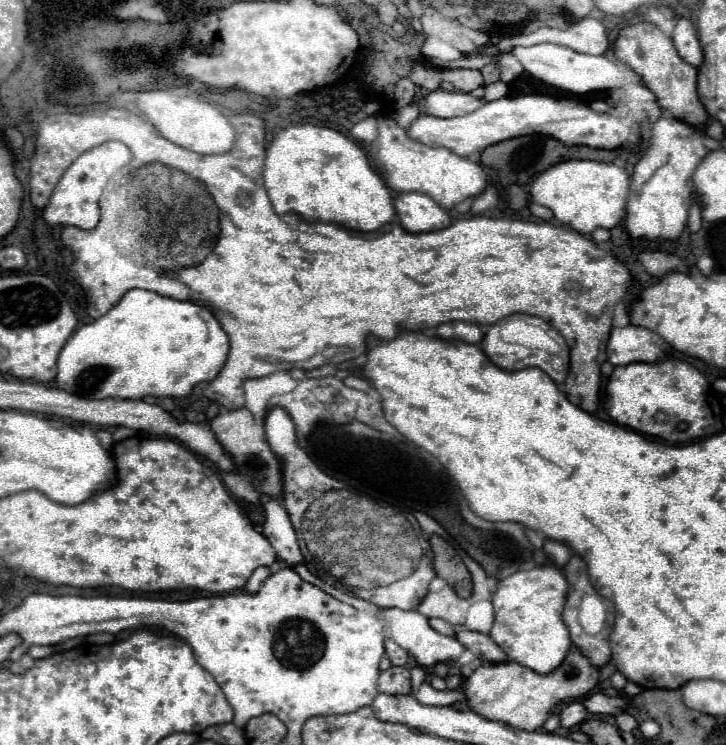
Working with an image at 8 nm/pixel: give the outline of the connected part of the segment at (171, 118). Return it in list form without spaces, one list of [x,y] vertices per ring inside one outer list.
[[[150,90],[150,92],[134,92],[134,104],[150,120],[150,124],[158,128],[158,132],[164,138],[182,148],[188,148],[198,154],[222,154],[228,152],[234,144],[236,132],[230,126],[228,118],[220,110],[216,110],[216,106],[204,100],[172,94],[168,90]]]

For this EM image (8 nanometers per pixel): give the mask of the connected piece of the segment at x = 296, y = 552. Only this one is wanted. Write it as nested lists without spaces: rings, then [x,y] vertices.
[[[262,494],[260,502],[262,502],[264,512],[266,512],[262,534],[274,546],[274,550],[278,554],[278,560],[288,562],[288,566],[302,564],[304,556],[300,552],[300,546],[298,546],[298,540],[296,540],[296,532],[292,528],[288,512],[280,504],[280,500],[274,498],[274,496]]]

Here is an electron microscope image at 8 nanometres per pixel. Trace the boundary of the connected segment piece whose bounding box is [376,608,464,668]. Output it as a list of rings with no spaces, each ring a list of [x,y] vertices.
[[[384,608],[378,610],[376,616],[382,620],[384,628],[388,630],[388,638],[394,640],[398,646],[402,646],[414,660],[418,666],[428,668],[434,666],[438,662],[448,662],[448,660],[458,660],[460,654],[464,652],[464,646],[450,636],[444,636],[440,632],[436,632],[434,628],[430,628],[428,624],[428,616],[420,614],[418,610],[400,610],[400,608]]]

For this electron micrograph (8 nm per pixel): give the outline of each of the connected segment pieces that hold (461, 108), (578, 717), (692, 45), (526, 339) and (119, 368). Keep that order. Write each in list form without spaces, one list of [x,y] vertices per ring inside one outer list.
[[[434,90],[426,96],[424,108],[428,114],[438,116],[438,118],[452,118],[452,116],[462,116],[468,112],[474,112],[484,104],[482,98],[476,98],[466,92],[446,92],[446,90]]]
[[[570,702],[562,712],[560,712],[560,726],[564,728],[574,728],[582,724],[588,718],[588,710],[584,708],[582,702]]]
[[[680,18],[676,22],[672,40],[674,40],[674,46],[682,60],[686,60],[692,66],[702,64],[702,48],[698,42],[698,36],[696,36],[696,28],[688,18]]]
[[[514,314],[492,324],[482,338],[484,354],[504,370],[522,370],[528,366],[542,368],[554,382],[562,384],[570,364],[570,349],[564,338],[546,320],[530,314]]]
[[[134,288],[102,318],[80,326],[68,338],[58,358],[56,386],[92,400],[108,396],[182,398],[196,384],[212,382],[220,374],[228,350],[228,334],[206,306]]]

